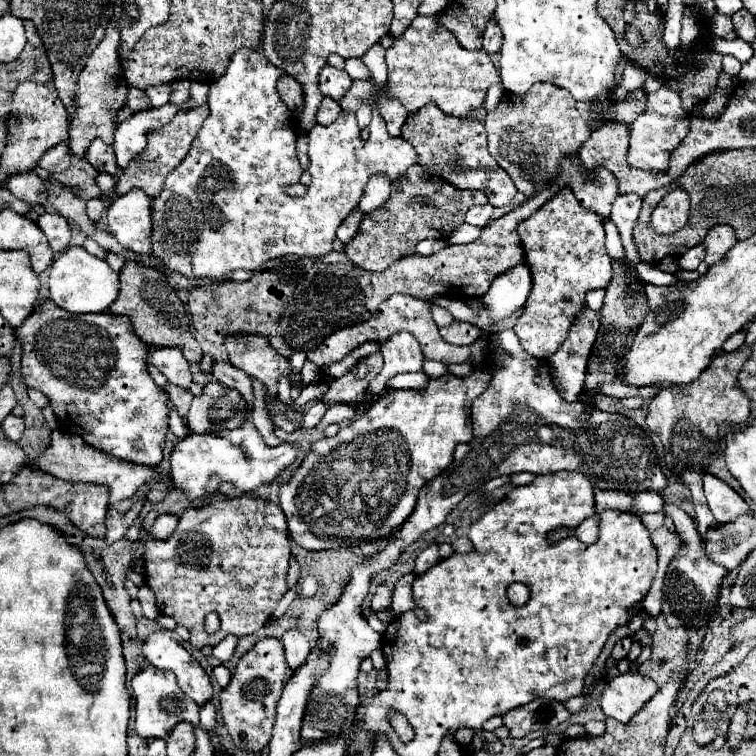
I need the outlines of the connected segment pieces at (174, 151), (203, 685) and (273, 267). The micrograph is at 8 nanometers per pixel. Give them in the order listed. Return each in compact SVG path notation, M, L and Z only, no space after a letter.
M202 105L202 107L196 107L196 109L188 109L188 111L178 111L174 115L174 119L170 123L166 123L164 127L152 131L148 135L148 145L146 149L136 155L130 165L126 169L122 169L122 177L118 175L118 183L116 183L116 189L114 193L116 195L124 195L128 193L130 189L142 189L146 195L150 197L158 197L158 193L162 191L162 185L164 185L164 179L168 177L168 173L186 157L186 153L190 151L190 145L192 141L196 139L204 119L208 117L208 105Z
M158 631L150 635L142 651L150 665L172 671L180 681L180 689L200 707L212 699L210 677L200 663L172 637L170 631Z
M566 161L566 169L562 169L562 177L558 177L558 185L550 189L550 193L538 193L538 197L530 197L518 209L498 217L490 225L482 229L478 241L468 245L448 245L436 255L408 255L402 261L396 261L382 273L364 271L356 267L344 253L328 253L326 257L278 257L270 261L264 269L256 271L250 281L238 283L222 283L222 285L204 285L190 291L188 307L192 313L192 321L196 331L214 345L224 345L226 337L246 337L246 335L262 335L270 341L278 355L290 359L296 351L312 351L326 337L336 333L342 327L358 325L368 321L378 305L386 301L394 293L412 295L422 301L430 301L434 297L448 299L474 299L482 297L492 279L506 269L518 265L524 259L524 249L520 245L520 237L516 233L518 223L524 217L530 217L534 209L546 203L562 185L570 185L576 199L584 203L586 209L598 213L602 219L610 217L612 203L618 195L616 177L598 167L598 181L586 181L586 177L578 177L578 161Z

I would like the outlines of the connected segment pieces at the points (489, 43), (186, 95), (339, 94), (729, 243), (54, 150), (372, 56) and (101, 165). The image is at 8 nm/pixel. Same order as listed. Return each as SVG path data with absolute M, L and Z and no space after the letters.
M488 21L486 31L484 31L484 47L482 49L488 51L488 53L496 53L502 47L502 41L504 41L504 37L502 37L502 31L500 31L498 23Z
M182 79L182 81L178 81L178 83L174 81L172 87L174 87L174 93L172 93L170 103L174 103L174 105L184 105L184 103L190 101L190 81L186 81L186 79Z
M324 65L322 71L320 71L320 81L318 81L318 89L324 97L330 97L334 101L340 101L346 91L350 89L352 85L352 79L346 71L342 69L336 69L332 65Z
M730 225L712 227L704 239L704 247L706 247L704 261L708 265L714 265L714 261L720 261L720 257L724 257L726 251L734 247L736 243L738 243L738 237L734 233L734 227Z
M58 143L54 147L50 147L40 163L38 163L42 169L46 169L48 173L62 173L68 165L70 165L70 153L68 153L68 145L66 143Z
M374 43L374 45L362 55L362 63L370 69L370 73L374 73L376 89L381 89L384 86L384 79L386 79L386 63L384 63L382 43Z
M94 139L92 145L86 151L86 159L98 169L98 171L106 171L116 175L120 169L116 165L116 157L114 157L114 149L112 145L106 145L102 139Z

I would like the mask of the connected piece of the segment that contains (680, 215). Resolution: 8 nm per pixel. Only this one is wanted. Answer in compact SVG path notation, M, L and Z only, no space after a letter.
M680 185L672 187L670 193L662 197L652 213L652 229L656 233L668 235L686 227L690 215L690 197L688 191Z

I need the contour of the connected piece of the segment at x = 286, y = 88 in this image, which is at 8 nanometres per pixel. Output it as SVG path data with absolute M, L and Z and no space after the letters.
M284 77L278 81L278 93L282 95L282 101L286 101L286 105L300 113L302 105L304 105L304 97L302 97L302 87L294 77Z

